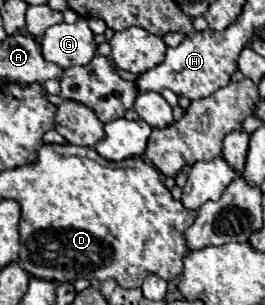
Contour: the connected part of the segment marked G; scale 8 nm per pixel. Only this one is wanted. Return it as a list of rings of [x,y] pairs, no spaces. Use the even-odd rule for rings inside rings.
[[[78,18],[76,24],[56,24],[50,26],[42,38],[42,54],[48,62],[60,68],[88,64],[96,54],[98,44],[88,28],[86,18]]]

